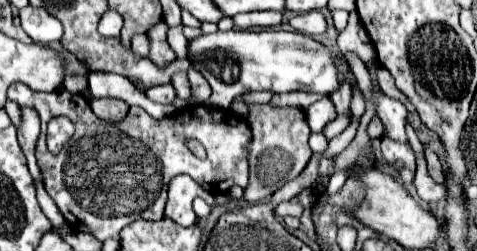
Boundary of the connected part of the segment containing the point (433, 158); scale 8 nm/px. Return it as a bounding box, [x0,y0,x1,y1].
[426,148,444,182]

